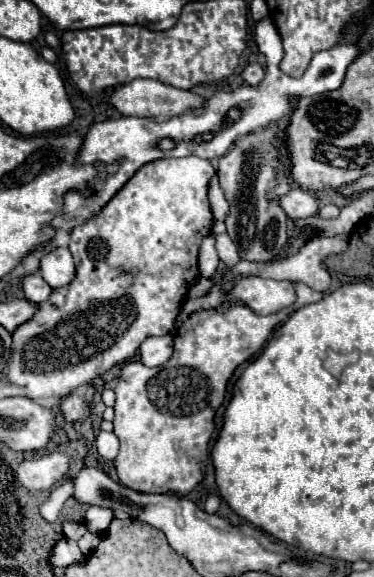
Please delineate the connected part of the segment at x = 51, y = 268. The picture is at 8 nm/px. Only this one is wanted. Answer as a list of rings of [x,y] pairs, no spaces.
[[[61,247],[61,249],[53,249],[45,253],[41,257],[39,273],[53,289],[69,285],[69,281],[73,281],[75,277],[75,263],[69,249]]]

